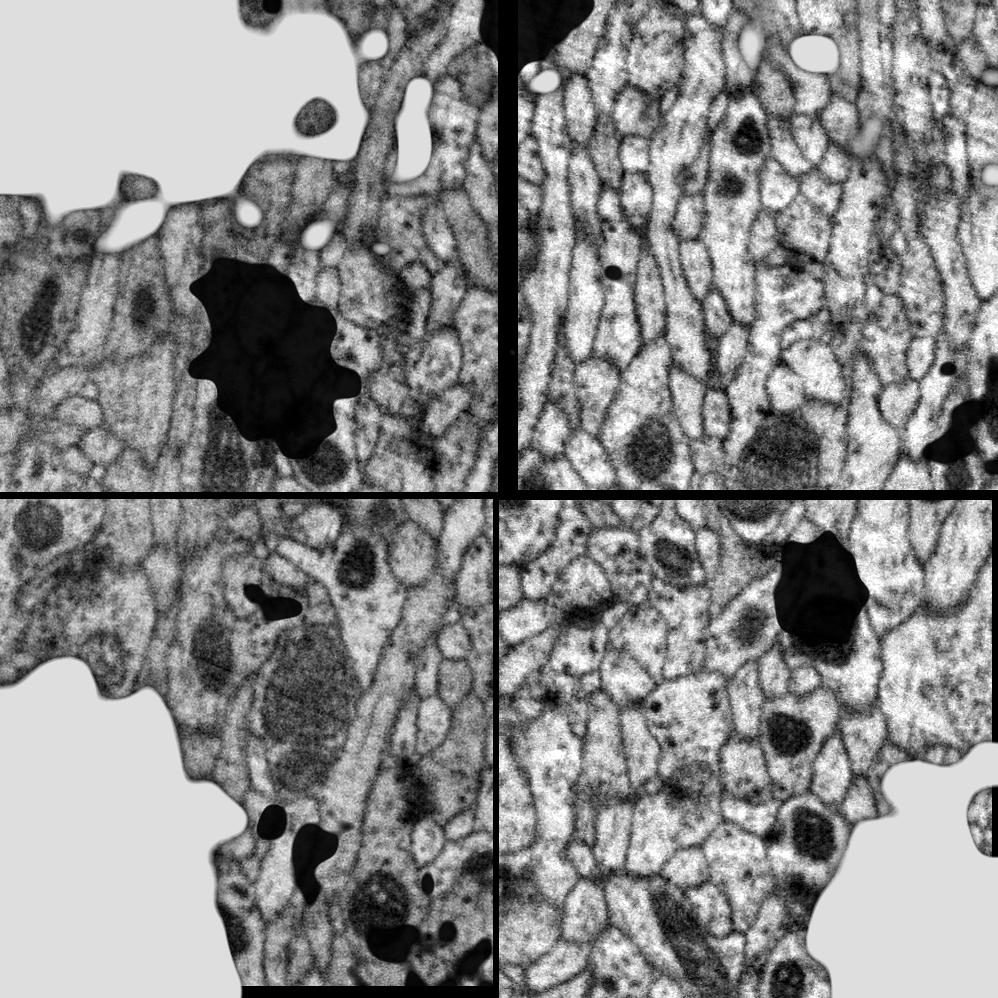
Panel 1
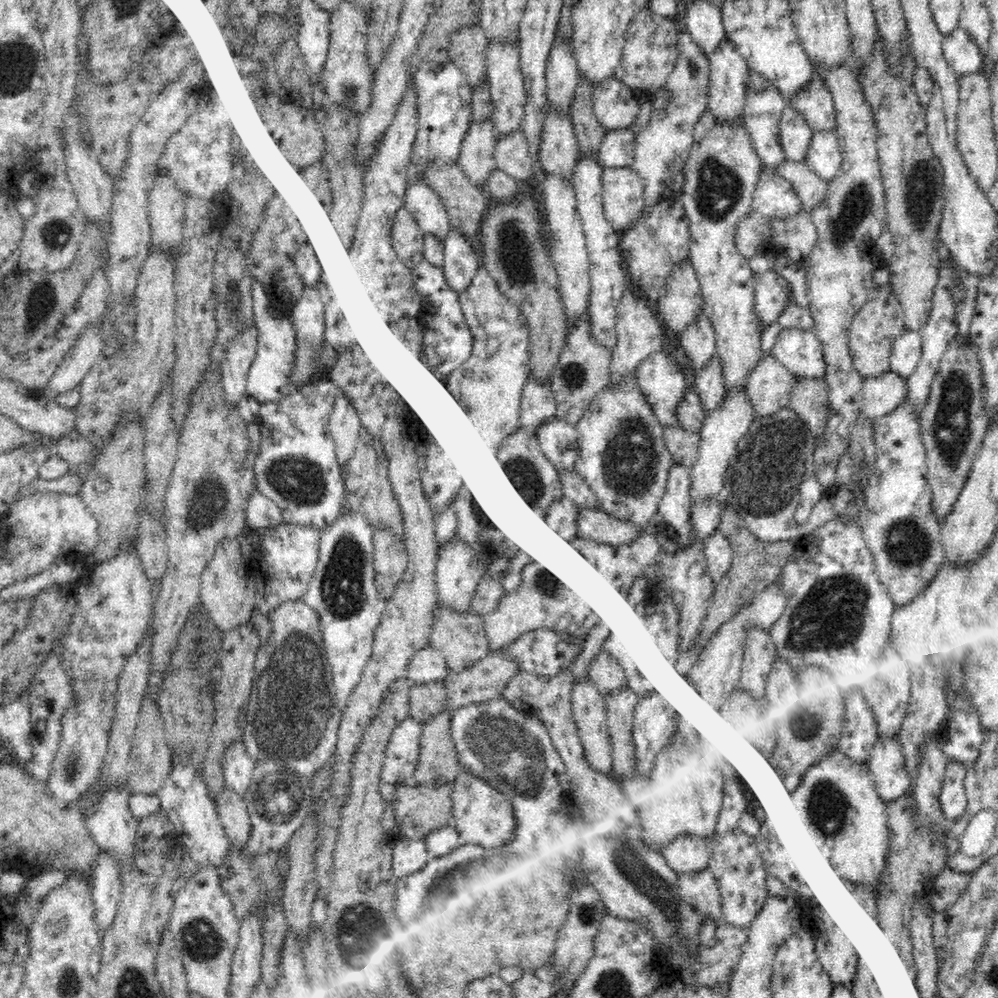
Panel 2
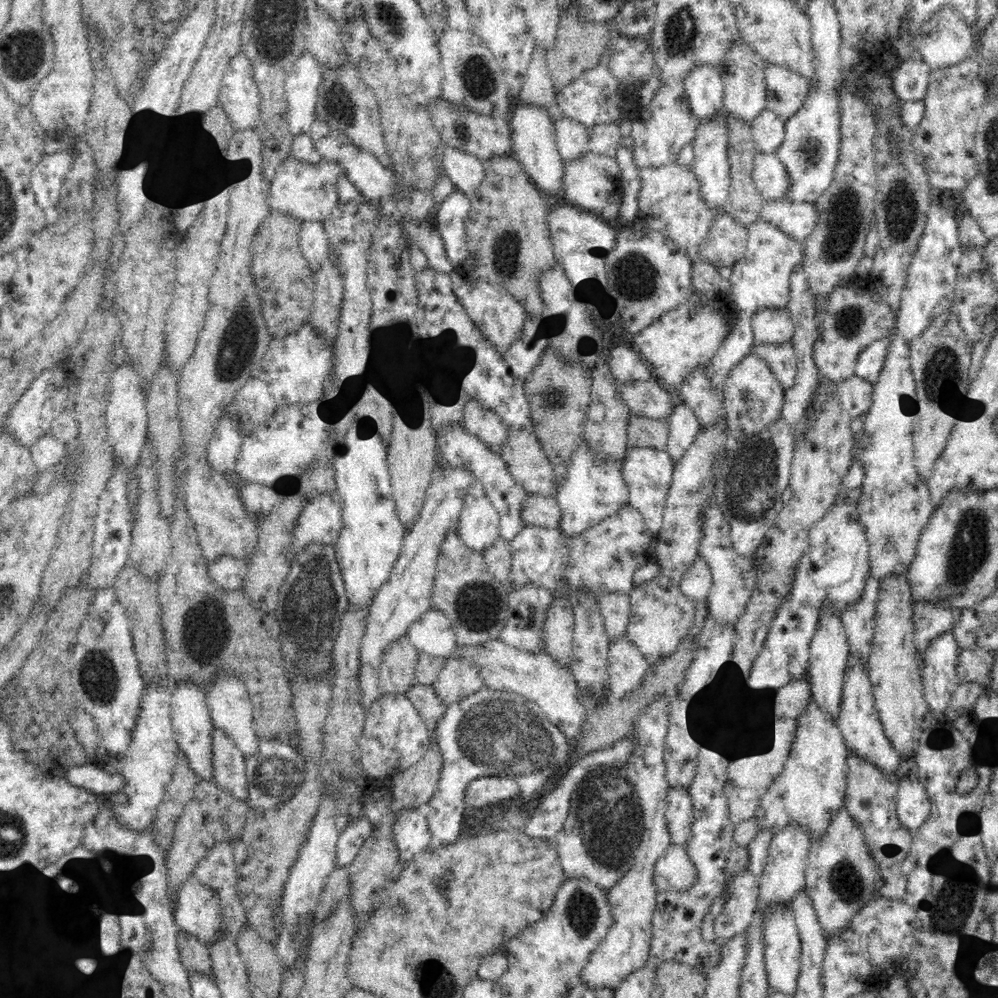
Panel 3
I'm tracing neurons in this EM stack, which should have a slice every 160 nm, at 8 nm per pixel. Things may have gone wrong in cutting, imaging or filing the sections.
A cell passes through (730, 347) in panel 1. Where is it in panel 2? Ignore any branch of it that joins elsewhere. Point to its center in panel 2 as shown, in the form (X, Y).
(710, 384)

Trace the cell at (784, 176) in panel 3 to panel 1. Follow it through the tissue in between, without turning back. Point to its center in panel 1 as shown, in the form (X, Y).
(814, 186)

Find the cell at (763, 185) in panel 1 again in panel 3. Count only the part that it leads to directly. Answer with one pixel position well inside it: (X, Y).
(797, 220)

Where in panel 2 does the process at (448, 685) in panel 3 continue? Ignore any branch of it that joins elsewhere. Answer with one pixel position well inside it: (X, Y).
(483, 682)

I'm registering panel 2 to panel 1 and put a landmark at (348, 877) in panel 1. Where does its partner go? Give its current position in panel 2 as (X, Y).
(334, 904)

